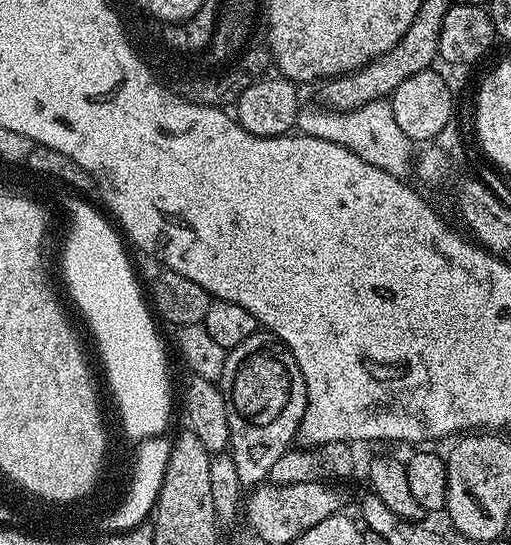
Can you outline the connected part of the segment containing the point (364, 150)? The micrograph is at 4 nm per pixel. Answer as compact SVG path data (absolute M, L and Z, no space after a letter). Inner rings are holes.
M388 100L369 102L358 109L345 112L334 112L325 107L318 108L298 108L295 126L298 134L339 143L339 147L347 147L351 151L355 151L355 155L359 155L359 159L367 159L367 163L371 163L391 175L402 179L410 176L408 173L411 173L411 166L415 161L415 145L407 135L403 135L399 122L395 119L392 104Z

